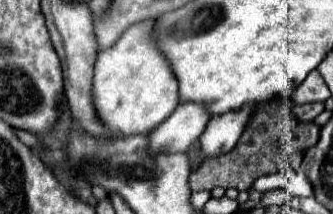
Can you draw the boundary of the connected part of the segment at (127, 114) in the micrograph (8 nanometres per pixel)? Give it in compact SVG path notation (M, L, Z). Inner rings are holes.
M153 21L135 23L109 51L97 55L91 95L99 123L119 137L149 135L173 113L179 105L177 81L153 43Z

